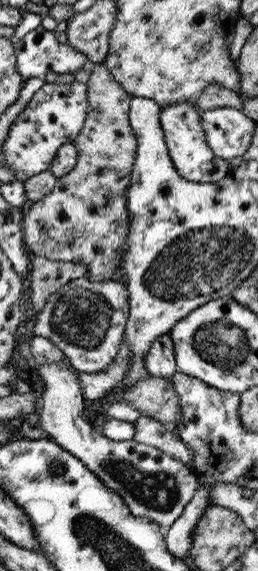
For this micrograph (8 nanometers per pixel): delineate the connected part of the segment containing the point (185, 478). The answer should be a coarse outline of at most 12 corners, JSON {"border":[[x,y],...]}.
{"border":[[66,356],[36,365],[40,429],[118,494],[172,525],[198,484],[190,467],[82,419]]}

